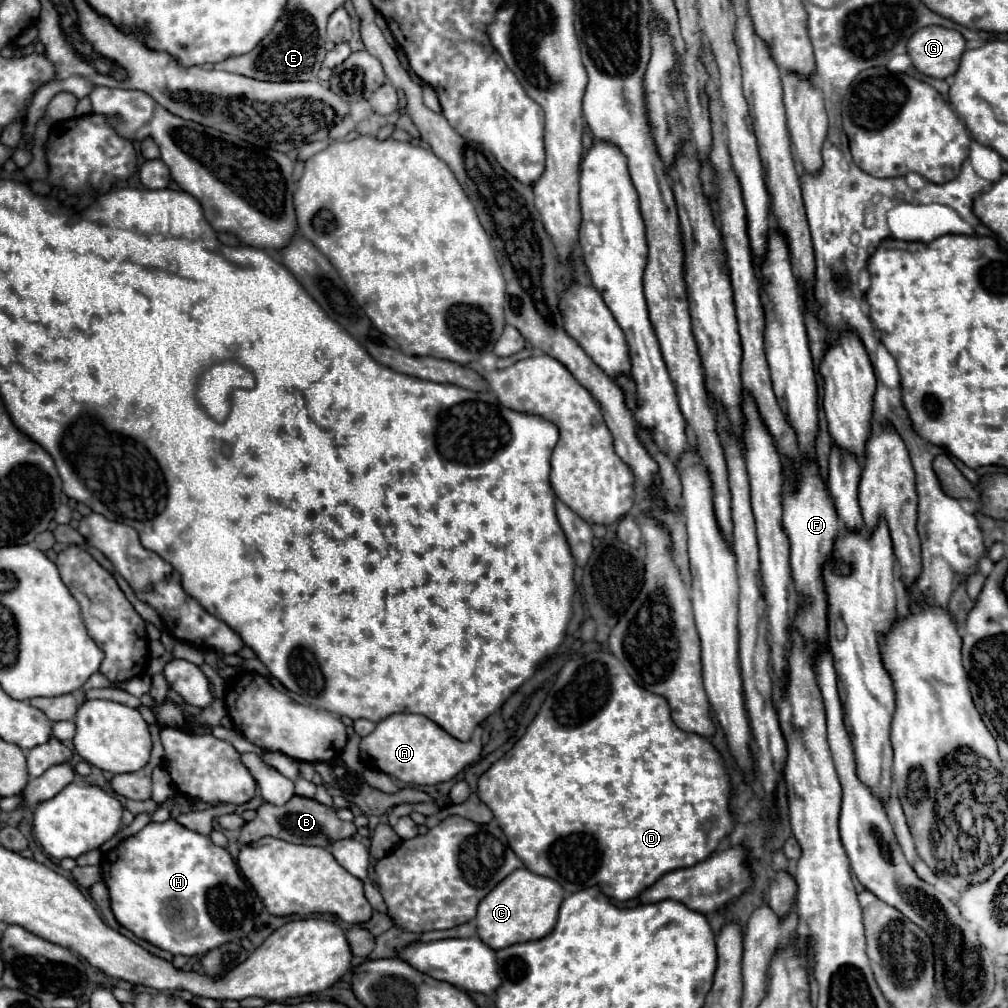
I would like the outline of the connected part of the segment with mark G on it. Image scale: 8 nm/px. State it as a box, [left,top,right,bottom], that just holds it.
[907,25,965,79]

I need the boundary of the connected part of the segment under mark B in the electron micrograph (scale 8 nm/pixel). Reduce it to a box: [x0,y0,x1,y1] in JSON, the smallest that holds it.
[239,795,357,847]

